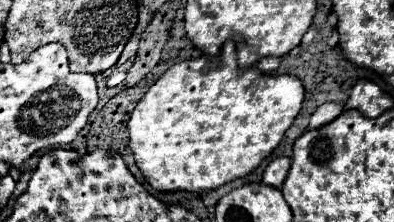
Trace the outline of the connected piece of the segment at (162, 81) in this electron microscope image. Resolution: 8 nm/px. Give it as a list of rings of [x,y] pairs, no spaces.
[[[228,40],[214,62],[210,62],[208,56],[184,60],[168,68],[154,82],[128,118],[128,148],[134,154],[136,166],[154,190],[186,190],[190,194],[210,192],[256,170],[280,144],[284,132],[298,116],[302,100],[304,88],[294,76],[268,76],[260,74],[256,68],[240,70],[236,62],[236,44]]]

